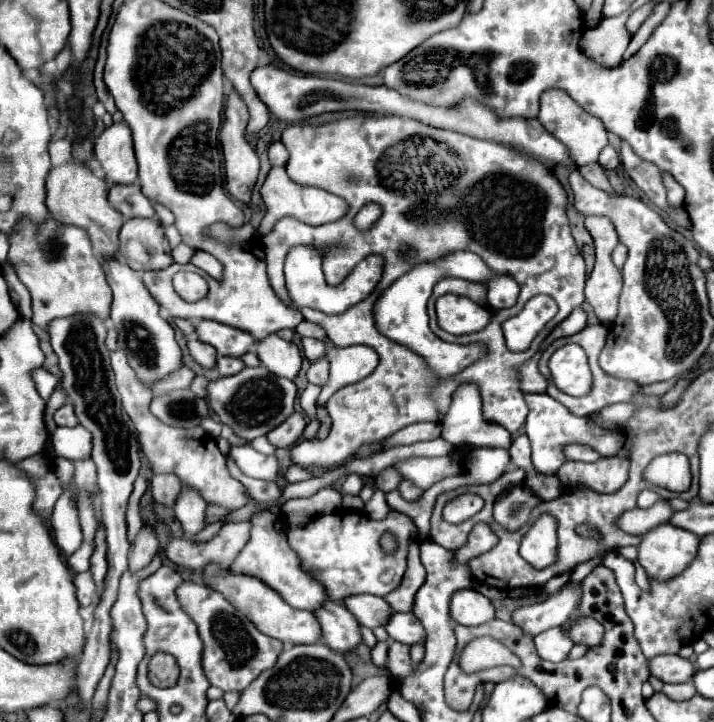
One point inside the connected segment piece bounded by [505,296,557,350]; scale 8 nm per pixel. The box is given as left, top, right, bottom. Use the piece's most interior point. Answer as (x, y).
(524, 327)

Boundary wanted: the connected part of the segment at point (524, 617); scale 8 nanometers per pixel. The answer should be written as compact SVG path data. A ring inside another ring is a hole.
M567 582L559 592L551 594L539 606L531 604L517 608L513 612L513 620L531 636L553 626L563 626L569 620L569 616L579 608L581 594L581 582Z

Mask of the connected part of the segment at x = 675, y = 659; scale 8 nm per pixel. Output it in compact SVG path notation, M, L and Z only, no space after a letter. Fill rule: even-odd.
M659 654L649 660L649 670L651 670L651 676L659 678L661 682L681 684L691 680L695 666L677 654Z

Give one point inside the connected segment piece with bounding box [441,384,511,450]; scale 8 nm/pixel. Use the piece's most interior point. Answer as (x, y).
(463, 424)

